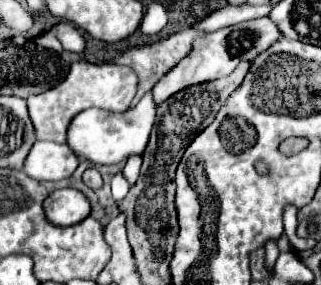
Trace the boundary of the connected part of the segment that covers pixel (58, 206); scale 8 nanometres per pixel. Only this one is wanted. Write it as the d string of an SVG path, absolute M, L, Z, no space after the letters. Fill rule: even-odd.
M58 189L48 195L44 209L50 223L76 225L92 213L92 203L78 189Z

